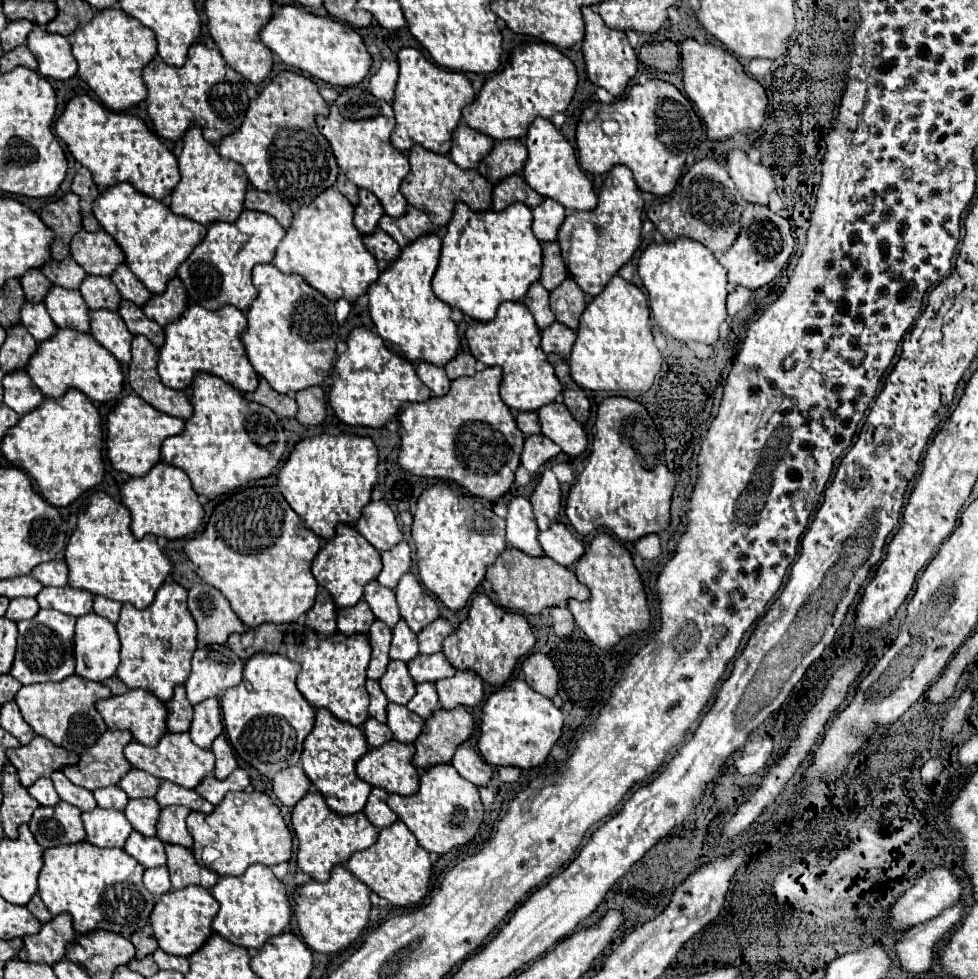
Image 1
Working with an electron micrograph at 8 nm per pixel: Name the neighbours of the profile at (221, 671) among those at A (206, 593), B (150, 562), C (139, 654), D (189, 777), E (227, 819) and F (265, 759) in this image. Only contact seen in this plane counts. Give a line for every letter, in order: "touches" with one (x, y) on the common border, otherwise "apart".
A: touches (212, 644)
B: apart
C: touches (190, 665)
D: apart
E: apart
F: touches (236, 684)

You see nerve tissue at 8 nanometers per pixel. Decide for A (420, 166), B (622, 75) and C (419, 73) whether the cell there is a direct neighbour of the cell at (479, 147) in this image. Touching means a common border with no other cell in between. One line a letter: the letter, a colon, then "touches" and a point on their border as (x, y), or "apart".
A: touches (458, 164)
B: apart
C: touches (451, 137)

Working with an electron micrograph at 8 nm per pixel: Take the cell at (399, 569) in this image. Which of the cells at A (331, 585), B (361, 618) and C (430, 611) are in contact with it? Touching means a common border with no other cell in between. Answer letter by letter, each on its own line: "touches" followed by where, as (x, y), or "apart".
A: touches (381, 566)
B: apart
C: touches (399, 579)

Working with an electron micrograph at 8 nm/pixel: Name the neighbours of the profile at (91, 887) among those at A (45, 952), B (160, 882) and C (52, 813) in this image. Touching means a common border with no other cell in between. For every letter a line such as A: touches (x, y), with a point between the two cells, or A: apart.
A: touches (71, 918)
B: touches (145, 887)
C: touches (63, 844)

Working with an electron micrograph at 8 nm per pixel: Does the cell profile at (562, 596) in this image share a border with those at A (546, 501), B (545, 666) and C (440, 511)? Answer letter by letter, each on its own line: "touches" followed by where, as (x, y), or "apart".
A: apart
B: apart
C: touches (493, 561)

